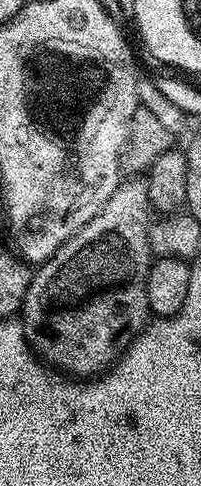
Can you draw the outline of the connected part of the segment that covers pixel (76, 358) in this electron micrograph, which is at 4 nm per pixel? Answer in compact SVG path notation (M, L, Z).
M142 176L120 180L103 210L81 230L85 240L108 241L111 245L78 245L78 240L72 239L34 270L23 300L21 324L27 345L40 361L71 379L94 379L106 374L147 328L152 316L147 276L153 264L147 216L152 213L146 180Z

